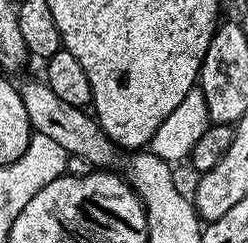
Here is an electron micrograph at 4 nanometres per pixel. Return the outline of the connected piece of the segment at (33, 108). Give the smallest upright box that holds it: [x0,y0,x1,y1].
[20,79,120,168]

